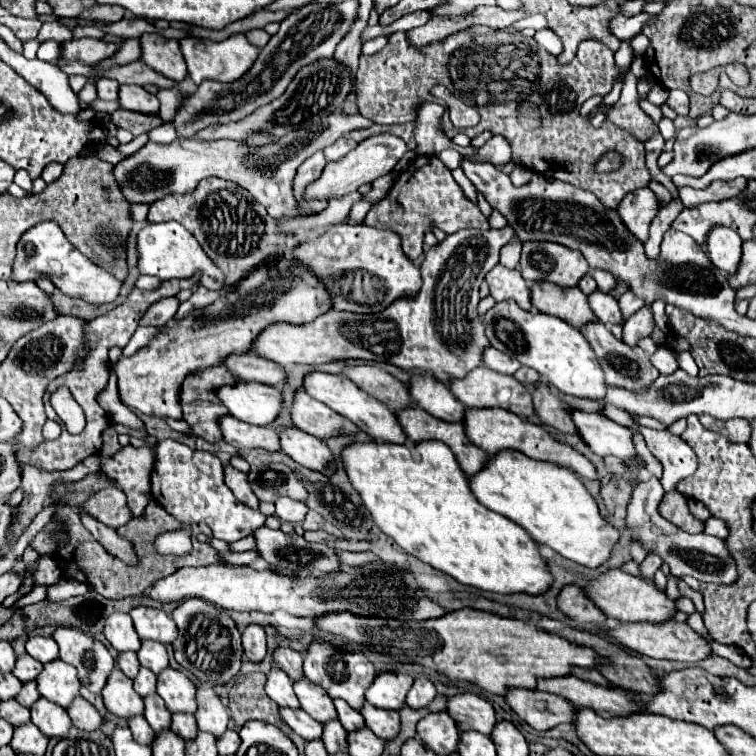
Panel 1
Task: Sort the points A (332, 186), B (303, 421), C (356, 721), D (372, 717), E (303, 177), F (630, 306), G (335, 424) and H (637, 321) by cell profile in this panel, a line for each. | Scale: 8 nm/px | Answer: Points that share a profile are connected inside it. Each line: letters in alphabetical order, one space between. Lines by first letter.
A
B G
C
D
E
F
H

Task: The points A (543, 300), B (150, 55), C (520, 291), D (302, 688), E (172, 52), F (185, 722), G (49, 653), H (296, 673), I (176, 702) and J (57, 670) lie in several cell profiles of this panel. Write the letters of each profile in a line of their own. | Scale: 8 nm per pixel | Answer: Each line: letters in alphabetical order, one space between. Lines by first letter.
A
B E
C
D
F
G
H
I
J

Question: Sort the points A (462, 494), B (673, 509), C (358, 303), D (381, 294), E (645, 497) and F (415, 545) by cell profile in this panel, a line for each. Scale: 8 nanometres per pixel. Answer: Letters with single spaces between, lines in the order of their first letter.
A F
B
C D
E

